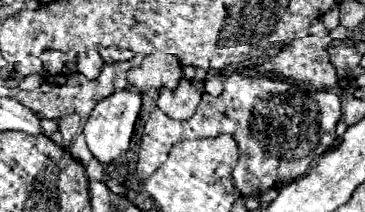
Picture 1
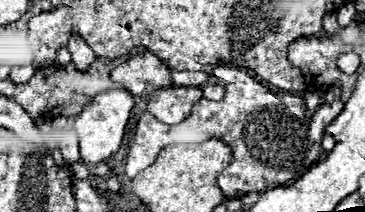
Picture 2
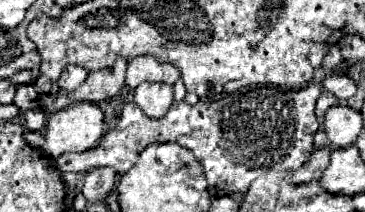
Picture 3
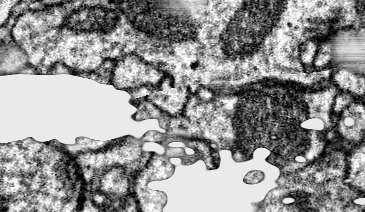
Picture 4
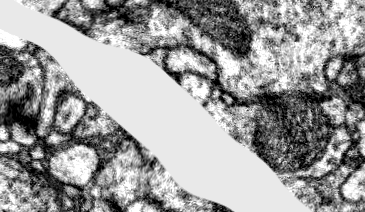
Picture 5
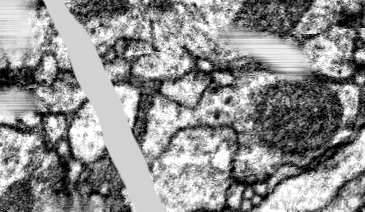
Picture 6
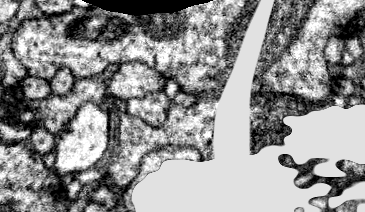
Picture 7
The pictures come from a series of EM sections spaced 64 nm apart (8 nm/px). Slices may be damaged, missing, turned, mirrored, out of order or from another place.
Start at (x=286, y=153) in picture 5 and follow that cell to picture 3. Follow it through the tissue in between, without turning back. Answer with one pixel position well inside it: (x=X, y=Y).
(x=246, y=134)

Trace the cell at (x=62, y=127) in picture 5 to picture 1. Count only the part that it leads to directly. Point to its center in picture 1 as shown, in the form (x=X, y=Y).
(x=90, y=64)

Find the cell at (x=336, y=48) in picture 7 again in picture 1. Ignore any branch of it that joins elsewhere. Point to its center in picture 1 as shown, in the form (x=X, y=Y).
(x=318, y=30)

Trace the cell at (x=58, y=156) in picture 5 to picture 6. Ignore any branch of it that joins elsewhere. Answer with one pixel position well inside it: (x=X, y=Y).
(x=92, y=129)

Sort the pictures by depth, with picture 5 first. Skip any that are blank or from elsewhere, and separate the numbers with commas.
5, 3, 4, 7, 6, 1, 2

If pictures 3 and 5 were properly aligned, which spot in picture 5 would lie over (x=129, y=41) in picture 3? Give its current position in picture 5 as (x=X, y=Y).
(x=165, y=33)

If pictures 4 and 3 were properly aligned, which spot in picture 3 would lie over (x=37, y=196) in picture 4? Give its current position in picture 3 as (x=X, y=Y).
(x=23, y=198)

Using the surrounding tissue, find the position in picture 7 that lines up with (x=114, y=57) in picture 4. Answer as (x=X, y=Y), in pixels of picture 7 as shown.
(x=117, y=66)

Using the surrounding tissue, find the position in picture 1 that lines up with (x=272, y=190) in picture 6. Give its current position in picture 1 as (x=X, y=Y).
(x=278, y=201)

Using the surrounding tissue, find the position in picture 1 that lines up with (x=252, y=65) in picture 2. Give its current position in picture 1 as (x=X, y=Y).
(x=278, y=66)

